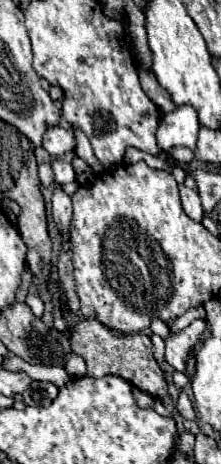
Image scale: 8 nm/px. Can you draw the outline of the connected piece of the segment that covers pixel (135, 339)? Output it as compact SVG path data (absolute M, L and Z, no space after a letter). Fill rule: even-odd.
M81 320L75 330L69 336L73 352L83 356L87 362L87 374L93 378L101 378L107 374L119 376L133 384L135 388L149 392L153 398L163 398L167 394L167 382L159 368L159 364L153 358L151 352L151 340L147 334L121 334L115 336L111 328L97 320Z

